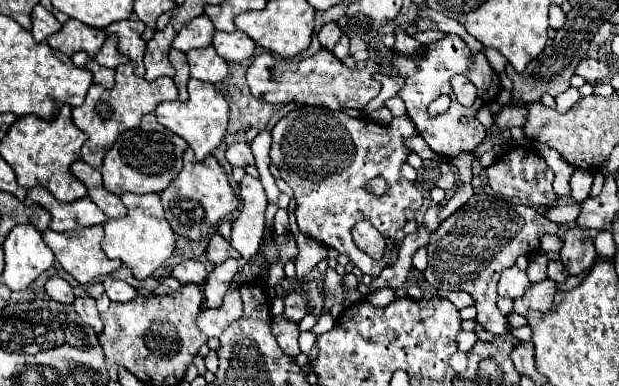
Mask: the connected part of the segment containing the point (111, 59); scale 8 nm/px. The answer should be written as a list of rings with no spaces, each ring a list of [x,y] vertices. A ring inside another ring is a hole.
[[[108,35],[108,39],[104,41],[102,49],[96,53],[94,59],[96,59],[100,65],[104,65],[104,67],[112,67],[112,69],[118,67],[120,63],[128,63],[130,59],[124,57],[124,55],[120,55],[118,49],[116,49],[116,45],[118,45],[118,37]]]

